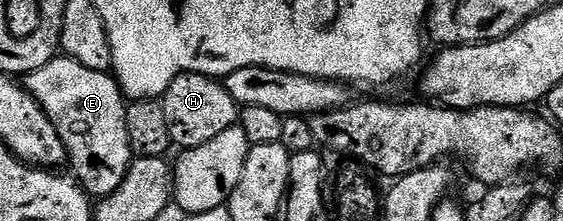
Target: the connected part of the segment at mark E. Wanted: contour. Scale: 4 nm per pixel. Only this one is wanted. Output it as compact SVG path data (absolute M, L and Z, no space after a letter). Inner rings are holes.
M58 56L43 64L43 68L24 75L23 85L47 112L51 124L55 124L55 132L59 132L59 140L63 140L65 151L69 153L68 165L73 166L72 173L81 189L97 200L111 196L111 192L123 184L123 176L127 176L129 165L134 160L127 140L127 99L121 93L121 85L117 83L116 77L103 70L83 68L83 64L75 60Z

